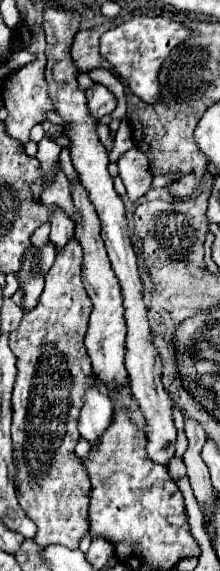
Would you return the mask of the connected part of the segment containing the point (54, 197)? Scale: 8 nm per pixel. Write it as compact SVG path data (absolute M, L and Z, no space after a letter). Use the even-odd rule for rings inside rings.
M64 173L58 175L56 183L58 183L58 185L54 185L52 189L42 191L42 197L40 197L40 199L42 199L44 205L58 205L58 207L62 207L62 209L66 211L66 215L68 215L70 219L74 219L76 207L74 207L74 203L72 203L70 183L68 183L68 179L64 177Z

